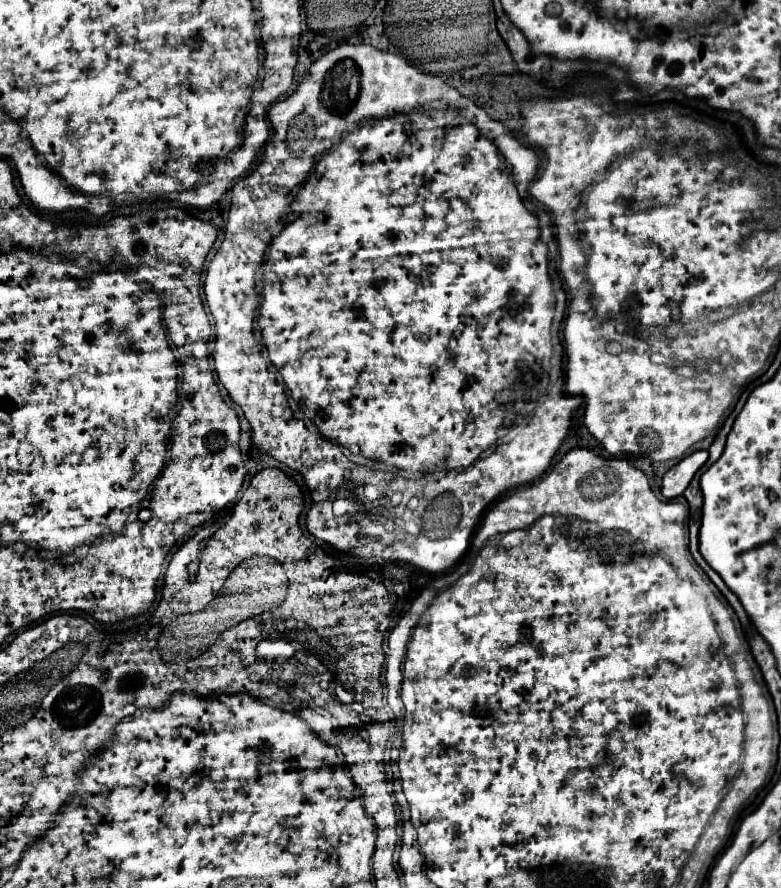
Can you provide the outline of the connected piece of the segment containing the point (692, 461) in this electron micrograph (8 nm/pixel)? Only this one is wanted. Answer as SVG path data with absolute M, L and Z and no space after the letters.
M694 451L692 455L684 457L680 463L676 463L662 479L662 495L666 499L680 497L696 471L708 461L708 451Z

